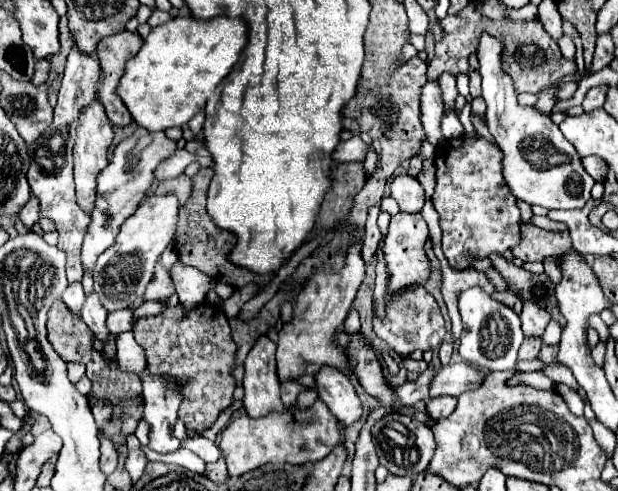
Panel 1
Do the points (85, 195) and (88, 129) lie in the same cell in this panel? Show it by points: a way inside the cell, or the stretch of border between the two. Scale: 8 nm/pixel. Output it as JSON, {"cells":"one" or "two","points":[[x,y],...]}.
{"cells":"one","points":[[88,162]]}

